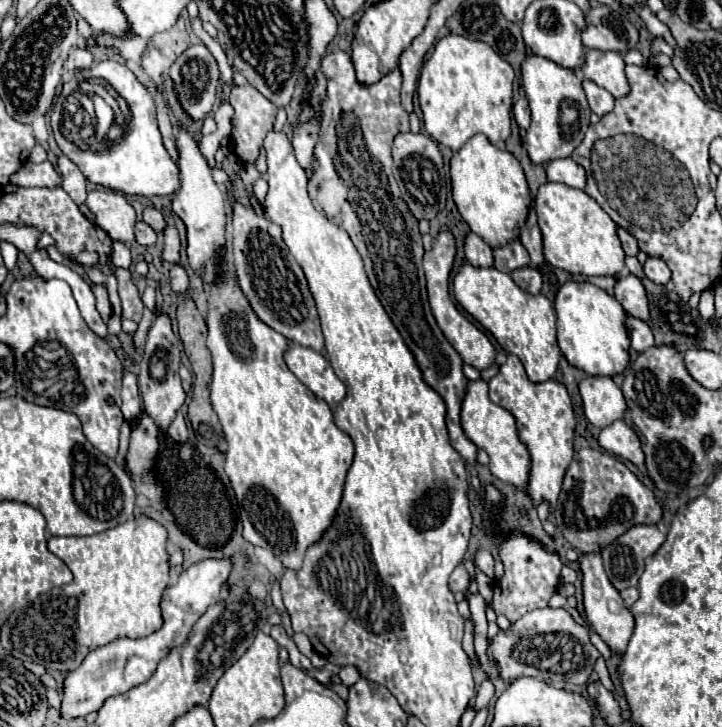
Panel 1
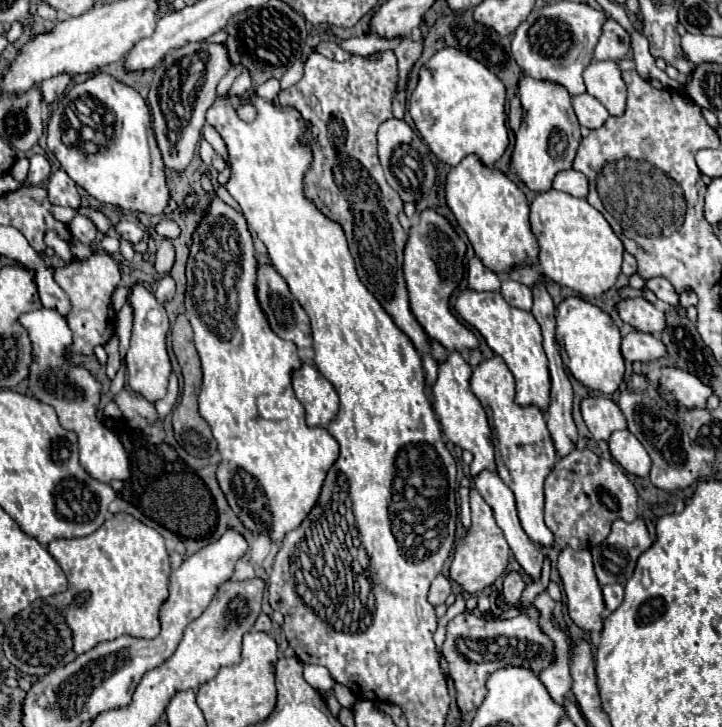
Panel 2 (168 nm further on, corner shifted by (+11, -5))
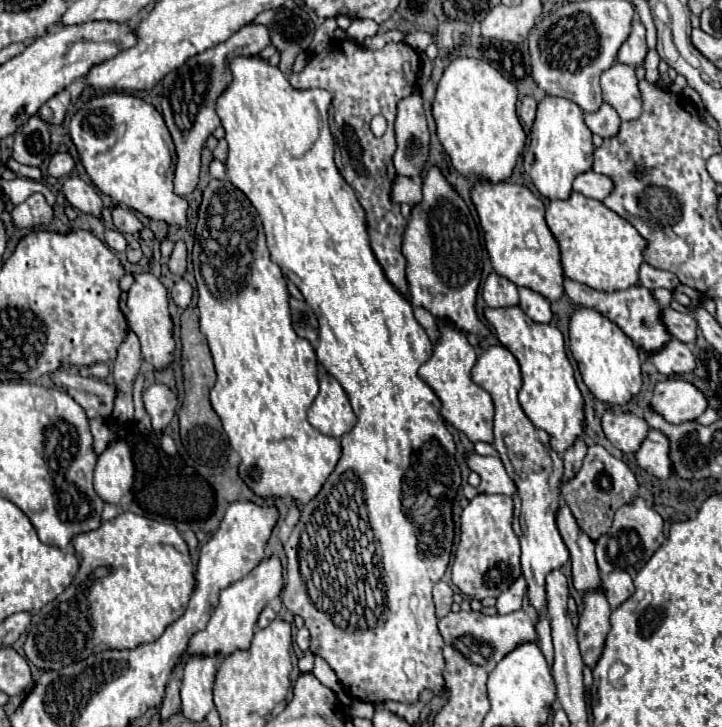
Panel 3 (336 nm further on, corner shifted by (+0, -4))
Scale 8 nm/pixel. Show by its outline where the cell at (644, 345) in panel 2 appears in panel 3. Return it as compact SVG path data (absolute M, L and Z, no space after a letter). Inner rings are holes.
M673 339L659 353L651 357L651 363L659 369L659 373L673 377L673 375L683 375L683 373L693 371L695 355L685 343L681 343L679 339Z

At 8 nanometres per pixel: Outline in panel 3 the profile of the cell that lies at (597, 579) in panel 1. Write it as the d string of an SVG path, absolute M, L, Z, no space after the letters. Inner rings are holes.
M561 503L557 509L557 529L563 537L563 543L569 549L573 565L573 585L579 593L595 591L601 585L601 573L595 561L595 543L591 537L575 523L571 509Z

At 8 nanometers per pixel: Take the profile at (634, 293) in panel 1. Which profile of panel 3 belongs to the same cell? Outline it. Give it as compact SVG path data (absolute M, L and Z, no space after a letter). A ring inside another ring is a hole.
M667 307L663 311L663 321L665 321L669 333L675 339L679 339L683 343L695 343L695 339L697 339L697 321L693 319L693 315L679 313L679 311Z

